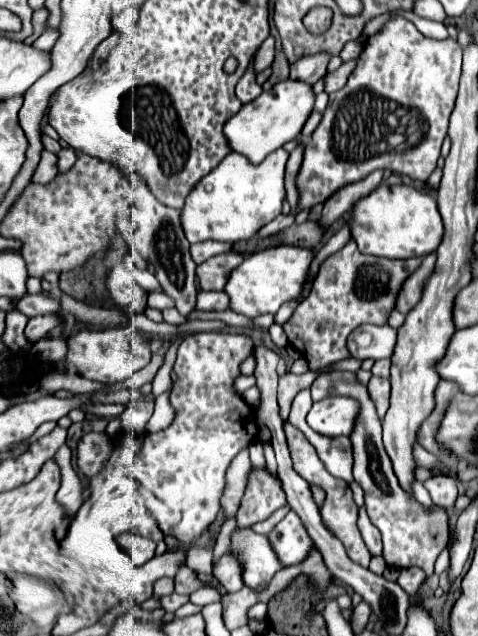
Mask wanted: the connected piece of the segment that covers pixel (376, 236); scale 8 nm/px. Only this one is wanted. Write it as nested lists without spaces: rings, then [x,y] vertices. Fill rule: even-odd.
[[[378,185],[368,197],[354,205],[352,237],[358,249],[366,255],[388,259],[412,259],[424,257],[436,251],[444,235],[444,223],[438,213],[438,203],[432,195],[418,191],[410,185]]]

